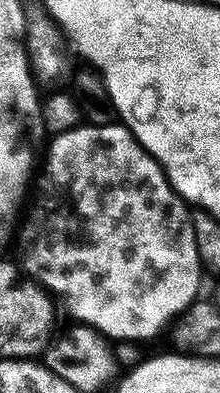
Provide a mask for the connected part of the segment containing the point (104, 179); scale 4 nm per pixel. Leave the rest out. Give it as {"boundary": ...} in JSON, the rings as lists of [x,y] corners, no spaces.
{"boundary":[[[114,121],[112,123],[103,123],[100,125],[80,125],[75,128],[71,128],[67,132],[61,134],[54,134],[47,143],[47,150],[43,155],[43,163],[45,159],[45,172],[41,175],[41,192],[37,195],[37,200],[33,203],[33,208],[29,211],[29,220],[25,223],[25,228],[20,228],[19,239],[21,235],[21,259],[19,258],[20,266],[23,268],[26,276],[32,277],[41,283],[42,286],[48,287],[50,290],[55,291],[57,289],[61,294],[67,298],[67,301],[71,307],[71,311],[78,324],[91,327],[94,331],[100,331],[105,336],[106,340],[109,341],[120,341],[120,340],[136,340],[146,341],[152,335],[157,335],[161,330],[168,328],[170,324],[176,320],[177,316],[182,315],[192,303],[198,302],[199,295],[197,290],[201,287],[201,271],[203,272],[203,264],[199,257],[199,249],[197,248],[197,242],[195,241],[195,229],[193,228],[193,217],[191,214],[190,204],[186,203],[180,195],[177,194],[177,190],[171,184],[169,184],[168,177],[165,176],[165,170],[162,169],[161,165],[155,161],[155,157],[151,157],[151,153],[147,153],[147,149],[143,149],[143,145],[137,140],[137,138],[129,132],[129,128],[122,125],[120,122]]]}

